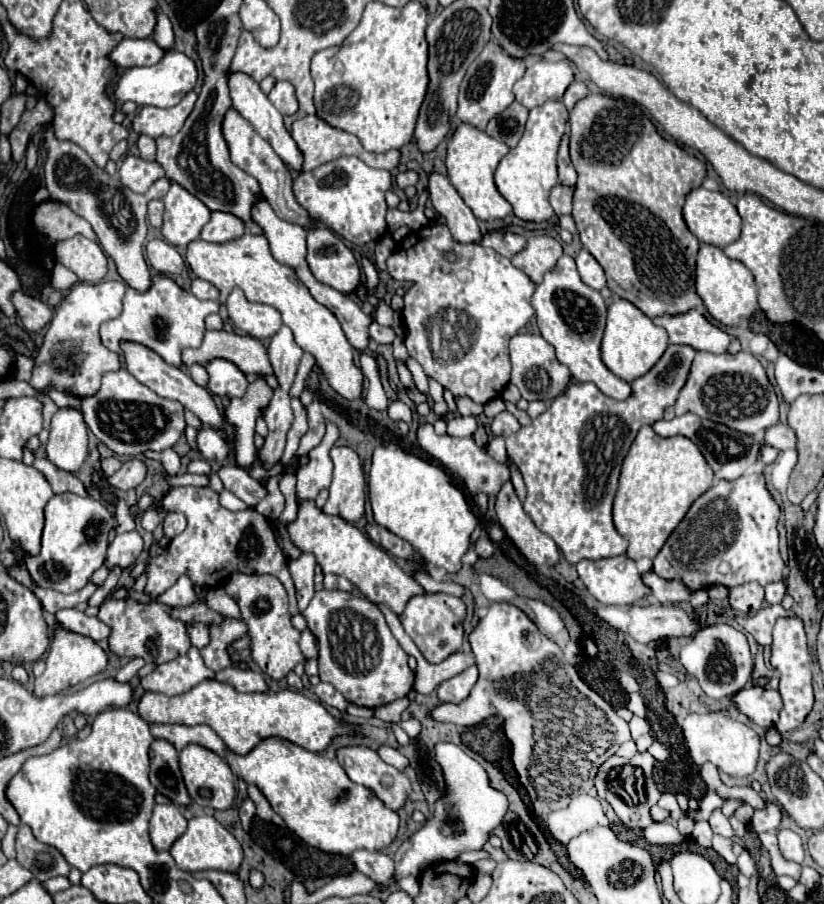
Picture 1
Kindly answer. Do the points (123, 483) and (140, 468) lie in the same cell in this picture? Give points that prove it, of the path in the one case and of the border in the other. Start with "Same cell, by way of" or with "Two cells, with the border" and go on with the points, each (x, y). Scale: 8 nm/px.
Same cell, by way of (131, 475)

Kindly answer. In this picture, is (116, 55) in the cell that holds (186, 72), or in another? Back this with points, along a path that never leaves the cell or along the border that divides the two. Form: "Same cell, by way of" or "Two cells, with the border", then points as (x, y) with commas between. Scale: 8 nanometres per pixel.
Two cells, with the border (120, 70), (133, 67), (151, 66), (157, 64), (162, 59), (162, 56), (164, 56), (166, 50)

